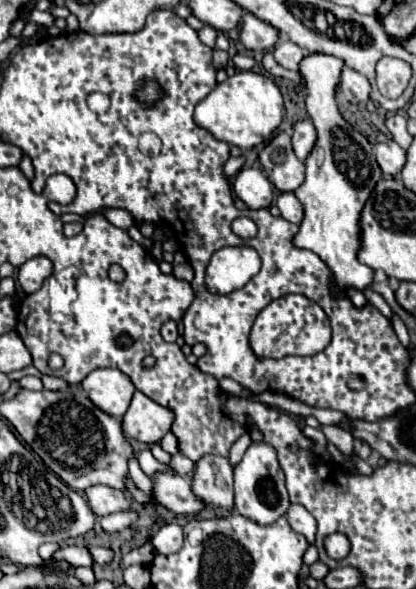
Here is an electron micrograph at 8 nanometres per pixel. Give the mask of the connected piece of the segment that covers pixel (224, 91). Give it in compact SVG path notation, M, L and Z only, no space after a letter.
M251 70L235 72L195 106L195 122L199 126L207 128L217 140L239 148L253 148L265 142L279 128L283 114L285 104L275 82L269 76Z

